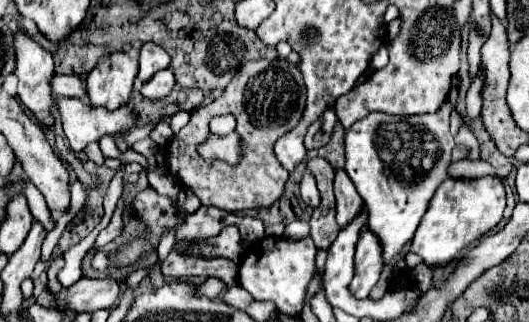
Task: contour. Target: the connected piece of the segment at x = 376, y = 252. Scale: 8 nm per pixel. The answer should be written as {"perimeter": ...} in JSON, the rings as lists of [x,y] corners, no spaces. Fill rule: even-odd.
{"perimeter":[[[366,231],[358,245],[354,255],[354,279],[350,283],[350,293],[356,299],[366,299],[370,289],[378,283],[382,271],[382,249],[372,231]]]}

